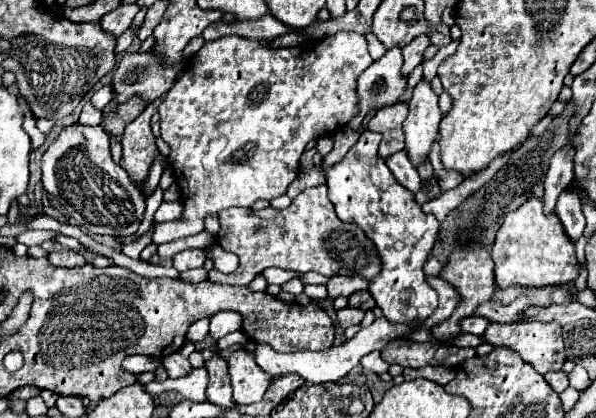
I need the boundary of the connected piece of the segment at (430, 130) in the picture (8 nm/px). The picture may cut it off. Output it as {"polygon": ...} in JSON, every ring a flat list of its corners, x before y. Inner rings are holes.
{"polygon":[[425,78,419,80,409,100,409,116,403,122,405,150,413,164,429,154,431,142,437,140,441,118,443,112,439,110,439,96,431,90,431,84]]}

